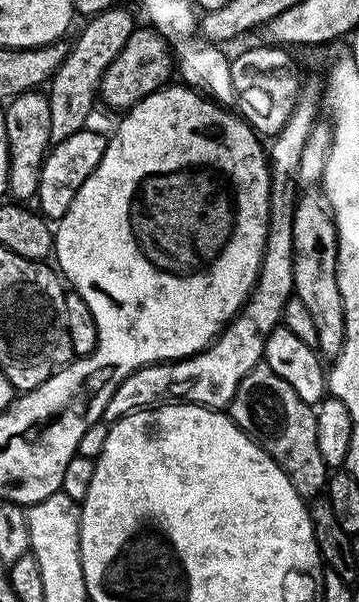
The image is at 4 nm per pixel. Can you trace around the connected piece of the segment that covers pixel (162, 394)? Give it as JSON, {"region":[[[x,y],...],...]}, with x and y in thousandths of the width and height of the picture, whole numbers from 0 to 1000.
{"region":[[[852,136],[838,146],[838,156],[827,159],[827,173],[799,198],[799,208],[780,221],[758,226],[752,238],[760,239],[747,239],[749,374],[727,445],[694,498],[571,581],[526,590],[518,596],[423,603],[354,625],[331,646],[309,653],[309,666],[298,666],[287,691],[290,701],[312,706],[370,683],[401,683],[409,676],[454,669],[554,669],[565,676],[596,679],[635,678],[655,659],[655,646],[666,646],[666,633],[677,633],[677,626],[688,626],[688,620],[699,620],[699,613],[710,613],[710,606],[735,598],[744,560],[755,560],[755,553],[786,535],[799,500],[819,495],[816,375],[833,329],[833,266],[855,226],[889,196],[883,171],[889,178],[886,140],[880,145],[877,140]]]}

